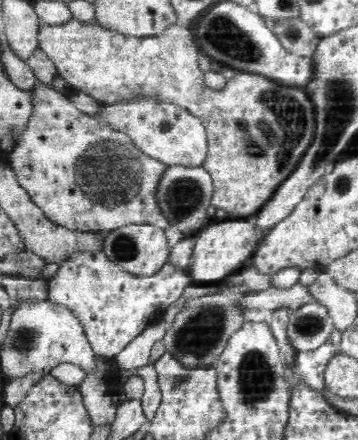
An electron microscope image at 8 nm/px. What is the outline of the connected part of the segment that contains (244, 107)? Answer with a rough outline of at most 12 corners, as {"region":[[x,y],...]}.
{"region":[[94,20],[40,48],[105,106],[183,108],[208,135],[212,205],[252,217],[314,143],[306,91],[236,72],[220,92],[191,28]]}

